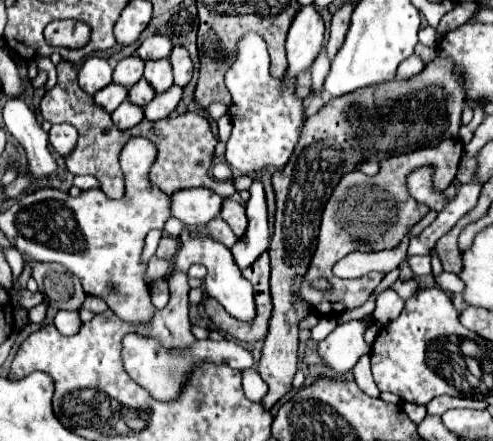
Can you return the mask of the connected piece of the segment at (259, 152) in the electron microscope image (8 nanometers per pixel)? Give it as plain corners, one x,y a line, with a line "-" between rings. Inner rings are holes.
249,34
239,40
237,60
229,68
225,82
233,96
229,106
233,134
225,151
233,177
251,175
262,166
283,168
297,146
299,128
305,122
303,100
297,96
297,80
273,78
269,74
267,46
257,34

